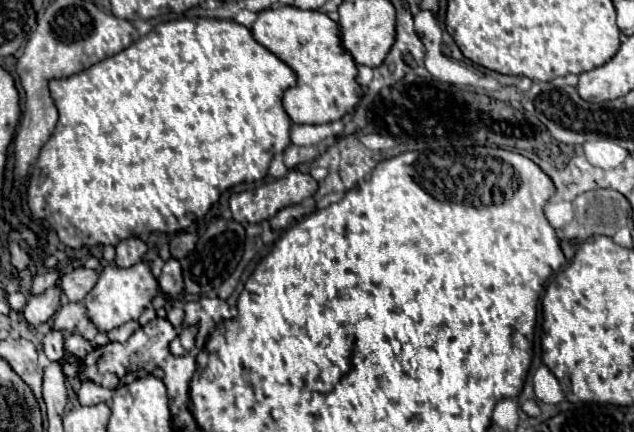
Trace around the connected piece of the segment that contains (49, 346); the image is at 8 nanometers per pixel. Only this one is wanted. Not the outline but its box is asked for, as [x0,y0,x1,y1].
[43,330,65,362]

